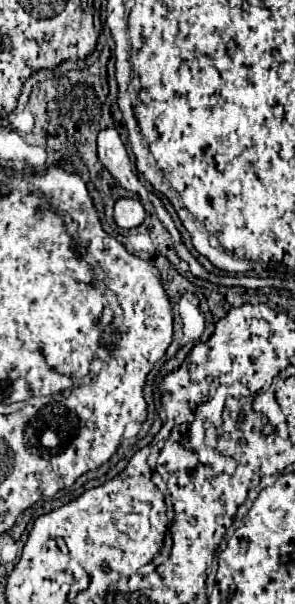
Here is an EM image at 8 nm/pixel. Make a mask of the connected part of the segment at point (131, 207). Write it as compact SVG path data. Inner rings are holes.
M120 198L114 204L114 222L124 230L140 226L144 222L144 216L144 206L134 198Z

